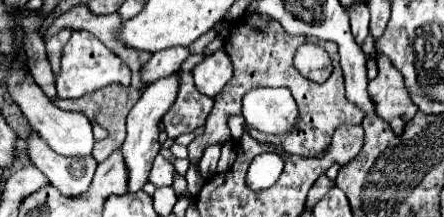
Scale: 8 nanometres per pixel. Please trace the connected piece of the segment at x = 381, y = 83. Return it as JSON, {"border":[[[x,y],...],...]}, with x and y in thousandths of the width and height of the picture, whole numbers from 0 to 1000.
{"border":[[[865,244],[847,253],[851,355],[833,382],[833,429],[847,475],[847,530],[869,548],[887,604],[905,604],[910,576],[937,530],[941,493],[928,475],[905,346],[878,290]]]}

